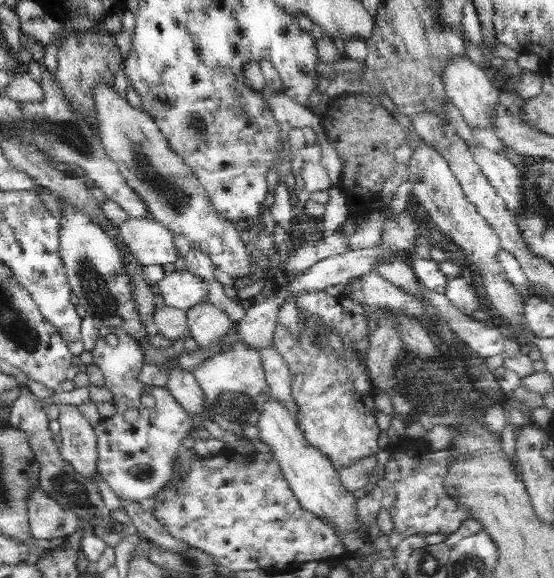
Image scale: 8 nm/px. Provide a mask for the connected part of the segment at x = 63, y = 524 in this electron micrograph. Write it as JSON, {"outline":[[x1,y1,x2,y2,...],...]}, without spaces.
{"outline":[[35,485,29,491,27,499,28,522,30,535,36,539,55,539,68,536,77,528,91,532,94,526,82,519,76,513,67,511,54,499,51,499,41,488]]}

